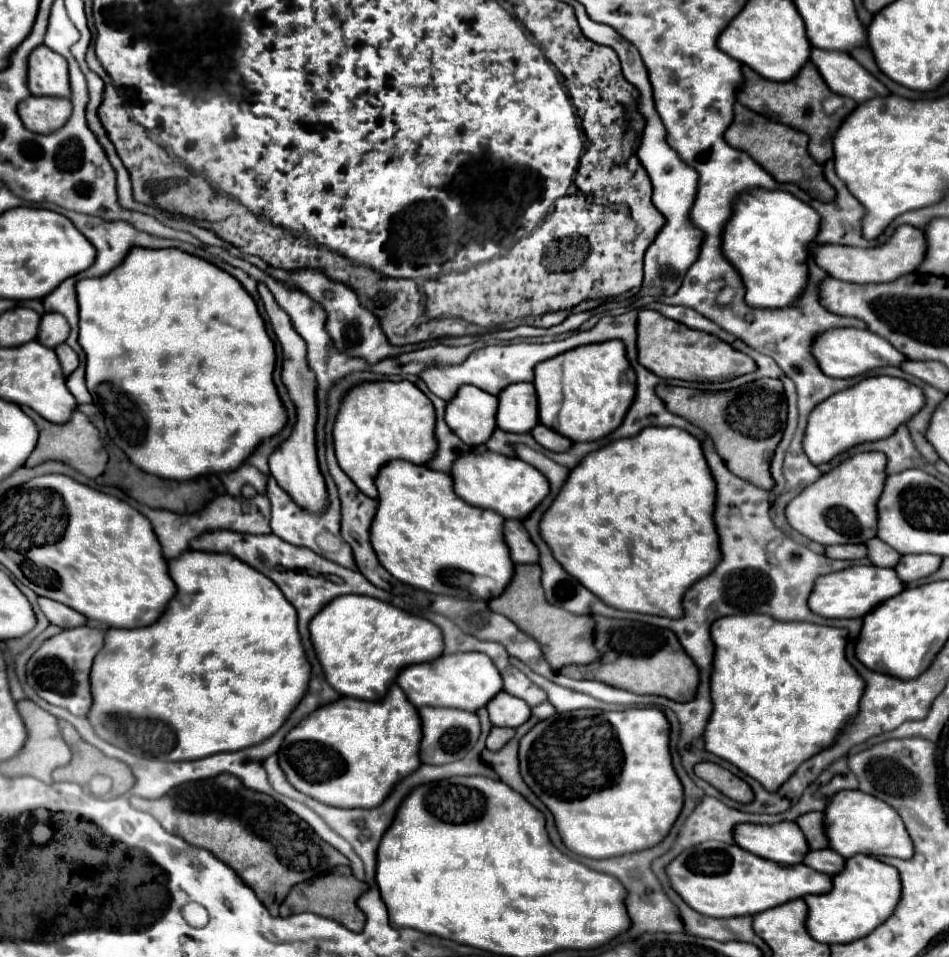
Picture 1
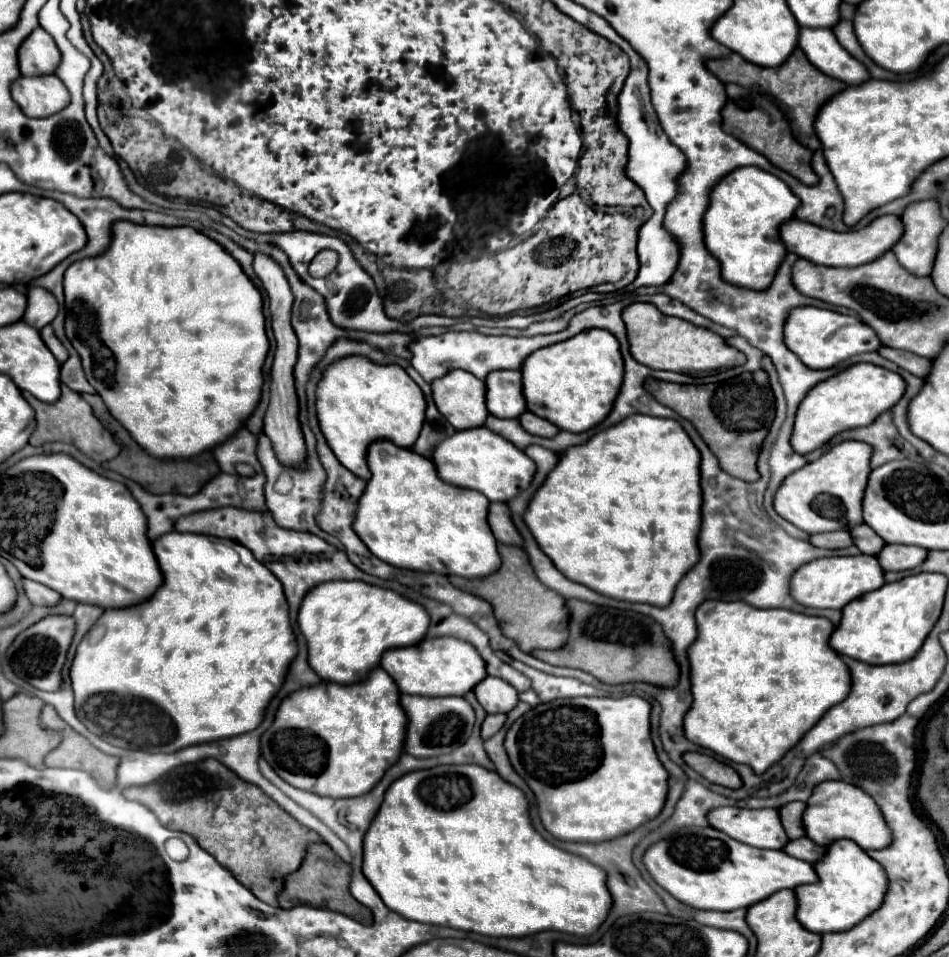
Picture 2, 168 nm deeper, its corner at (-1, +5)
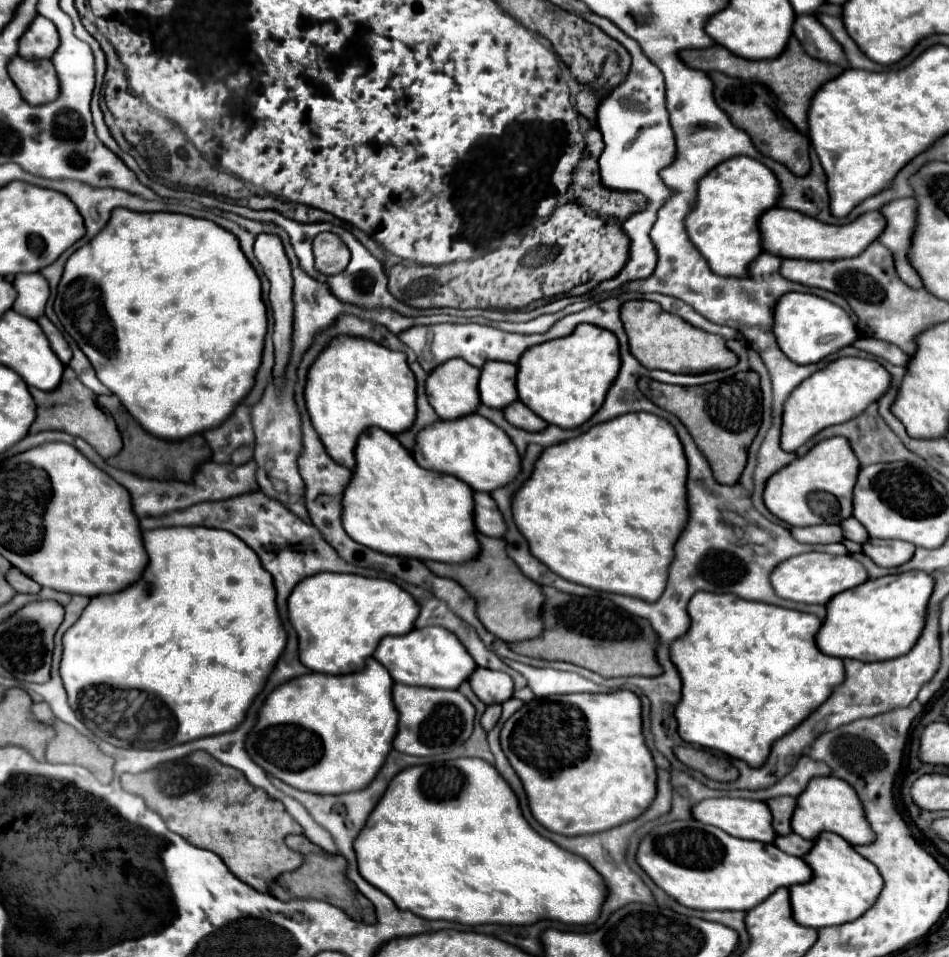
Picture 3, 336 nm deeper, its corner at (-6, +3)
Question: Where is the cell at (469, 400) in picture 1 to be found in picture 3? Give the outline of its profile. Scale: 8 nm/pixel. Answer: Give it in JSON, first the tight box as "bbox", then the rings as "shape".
{"bbox":[426,359,480,419],"shape":[[[448,359],[428,373],[426,397],[440,419],[458,419],[474,413],[478,395],[480,369],[464,359]]]}

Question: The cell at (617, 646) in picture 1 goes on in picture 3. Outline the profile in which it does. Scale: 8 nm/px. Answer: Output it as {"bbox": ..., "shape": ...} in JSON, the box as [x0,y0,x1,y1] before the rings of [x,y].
{"bbox":[508,587,660,677],"shape":[[[542,587],[542,593],[546,597],[540,607],[540,617],[544,621],[542,635],[538,639],[510,643],[508,647],[512,651],[528,653],[530,657],[542,657],[548,661],[574,663],[602,677],[660,675],[660,665],[654,657],[656,633],[646,619],[630,615],[602,597],[576,597],[554,587]]]}

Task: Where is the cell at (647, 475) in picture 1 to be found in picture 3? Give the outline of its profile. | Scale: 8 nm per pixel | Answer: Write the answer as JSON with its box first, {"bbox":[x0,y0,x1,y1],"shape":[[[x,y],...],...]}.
{"bbox":[512,411,688,601],"shape":[[[644,411],[626,413],[618,419],[610,419],[606,423],[592,425],[586,433],[582,433],[574,439],[568,439],[566,443],[556,443],[554,447],[546,447],[542,451],[542,455],[538,457],[530,479],[524,481],[524,485],[514,493],[512,517],[514,517],[514,523],[516,523],[518,531],[522,531],[522,537],[530,545],[530,553],[534,557],[538,557],[540,563],[544,563],[552,573],[560,575],[562,579],[584,585],[584,587],[590,587],[590,589],[596,589],[596,591],[620,593],[620,595],[630,595],[630,597],[638,597],[638,599],[644,599],[644,601],[654,601],[664,591],[664,585],[666,585],[666,579],[668,579],[668,565],[674,557],[672,547],[674,547],[678,535],[684,529],[682,523],[686,523],[686,519],[688,519],[686,471],[688,471],[688,463],[686,463],[682,443],[678,439],[674,427],[666,419],[660,419],[660,417],[644,413]]]}

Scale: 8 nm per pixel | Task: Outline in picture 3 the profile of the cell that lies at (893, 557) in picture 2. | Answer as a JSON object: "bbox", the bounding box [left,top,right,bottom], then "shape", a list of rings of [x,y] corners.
{"bbox":[862,539,914,567],"shape":[[[868,539],[862,543],[862,553],[880,567],[900,567],[914,555],[914,545],[896,539]]]}

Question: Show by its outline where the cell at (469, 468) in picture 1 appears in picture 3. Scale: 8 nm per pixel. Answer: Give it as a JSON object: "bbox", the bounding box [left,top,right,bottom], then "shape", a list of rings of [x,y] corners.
{"bbox":[412,413,520,491],"shape":[[[478,413],[464,415],[462,419],[438,421],[430,427],[424,427],[416,435],[416,445],[412,449],[416,463],[424,469],[440,471],[458,477],[474,491],[494,491],[496,487],[506,485],[512,481],[520,471],[520,455],[510,443],[510,437],[500,429],[494,427],[486,417]]]}

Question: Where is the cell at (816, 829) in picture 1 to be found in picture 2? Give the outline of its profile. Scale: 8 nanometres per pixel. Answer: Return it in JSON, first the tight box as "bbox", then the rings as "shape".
{"bbox":[779,801,807,839],"shape":[[[793,801],[793,803],[787,803],[785,807],[779,809],[783,827],[785,827],[789,839],[805,837],[805,829],[803,829],[803,811],[805,811],[805,807],[807,807],[805,803]]]}

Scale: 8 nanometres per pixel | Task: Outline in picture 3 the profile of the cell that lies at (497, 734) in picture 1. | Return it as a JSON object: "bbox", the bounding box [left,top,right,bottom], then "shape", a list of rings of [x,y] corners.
{"bbox":[480,703,502,731],"shape":[[[498,703],[486,707],[486,711],[484,711],[482,719],[480,719],[480,723],[482,723],[482,727],[484,727],[486,731],[490,731],[490,729],[496,725],[496,721],[498,721],[498,717],[500,717],[500,711],[502,711],[502,707],[500,707]]]}

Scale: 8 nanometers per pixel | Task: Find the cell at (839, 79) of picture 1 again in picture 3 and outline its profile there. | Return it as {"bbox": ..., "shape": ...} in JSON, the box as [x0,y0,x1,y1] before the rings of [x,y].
{"bbox":[792,15,848,67],"shape":[[[796,15],[792,33],[798,37],[802,47],[808,55],[816,59],[826,59],[828,63],[838,63],[842,67],[848,67],[846,57],[842,55],[842,47],[834,43],[832,35],[818,23],[814,15]]]}

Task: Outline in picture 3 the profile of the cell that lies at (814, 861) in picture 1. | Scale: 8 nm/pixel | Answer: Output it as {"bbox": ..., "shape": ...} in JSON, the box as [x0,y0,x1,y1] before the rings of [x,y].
{"bbox":[774,833,812,857],"shape":[[[790,833],[790,835],[778,835],[778,837],[774,839],[774,845],[776,845],[778,849],[782,849],[784,853],[788,853],[788,855],[804,857],[804,855],[810,851],[812,841],[802,839],[802,837],[796,835],[796,833]]]}

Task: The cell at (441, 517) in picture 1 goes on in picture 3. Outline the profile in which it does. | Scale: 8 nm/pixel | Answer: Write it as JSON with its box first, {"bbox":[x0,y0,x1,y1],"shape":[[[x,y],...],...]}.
{"bbox":[342,427,478,563],"shape":[[[378,427],[362,431],[354,449],[354,457],[356,465],[352,469],[352,479],[344,487],[342,495],[342,527],[354,541],[386,555],[422,561],[430,559],[442,563],[466,563],[478,555],[478,539],[474,539],[476,531],[472,521],[472,489],[466,487],[466,483],[452,475],[418,467],[410,451],[404,449],[394,435]]]}

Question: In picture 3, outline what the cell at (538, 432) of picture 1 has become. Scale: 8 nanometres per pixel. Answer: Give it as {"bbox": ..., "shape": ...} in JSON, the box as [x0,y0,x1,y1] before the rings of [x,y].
{"bbox":[502,401,546,431],"shape":[[[514,401],[508,407],[502,409],[502,413],[506,415],[506,421],[512,423],[514,427],[522,427],[526,431],[540,431],[546,427],[546,421],[542,421],[538,415],[534,415],[524,403]]]}

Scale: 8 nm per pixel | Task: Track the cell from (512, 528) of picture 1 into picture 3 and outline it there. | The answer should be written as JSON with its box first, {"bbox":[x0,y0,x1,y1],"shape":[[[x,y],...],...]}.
{"bbox":[474,491,506,537],"shape":[[[474,491],[474,525],[482,535],[504,537],[506,525],[494,499],[482,491]]]}

